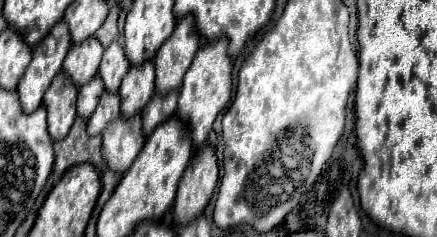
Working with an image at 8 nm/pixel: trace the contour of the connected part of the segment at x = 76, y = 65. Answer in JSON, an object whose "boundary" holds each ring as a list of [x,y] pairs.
{"boundary":[[[91,36],[91,40],[83,40],[83,44],[73,44],[65,56],[63,70],[77,86],[83,86],[97,74],[103,50],[103,44],[95,36]]]}

